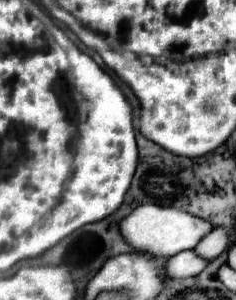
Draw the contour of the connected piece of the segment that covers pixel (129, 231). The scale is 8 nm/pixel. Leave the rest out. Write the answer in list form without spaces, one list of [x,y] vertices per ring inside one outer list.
[[[139,205],[119,223],[119,231],[123,239],[137,253],[149,253],[153,257],[171,257],[175,253],[193,249],[201,241],[201,237],[205,237],[211,229],[213,227],[209,221],[185,213],[181,209],[163,207],[163,205]]]

